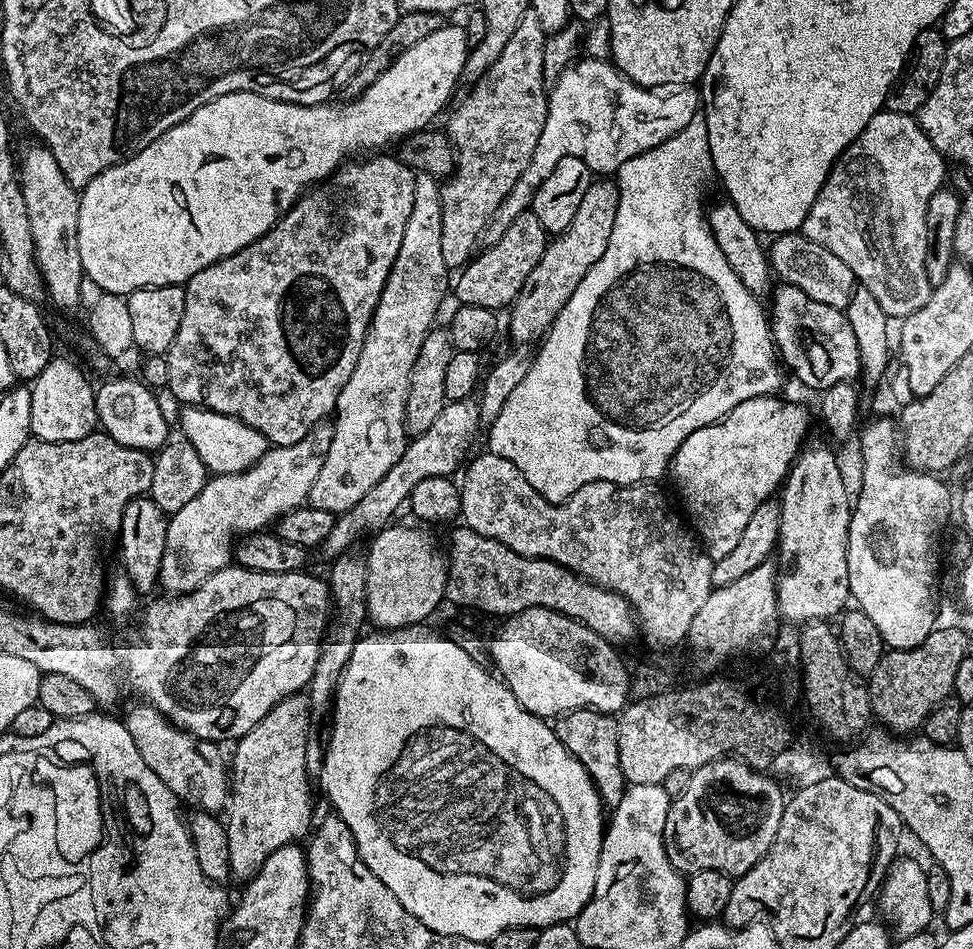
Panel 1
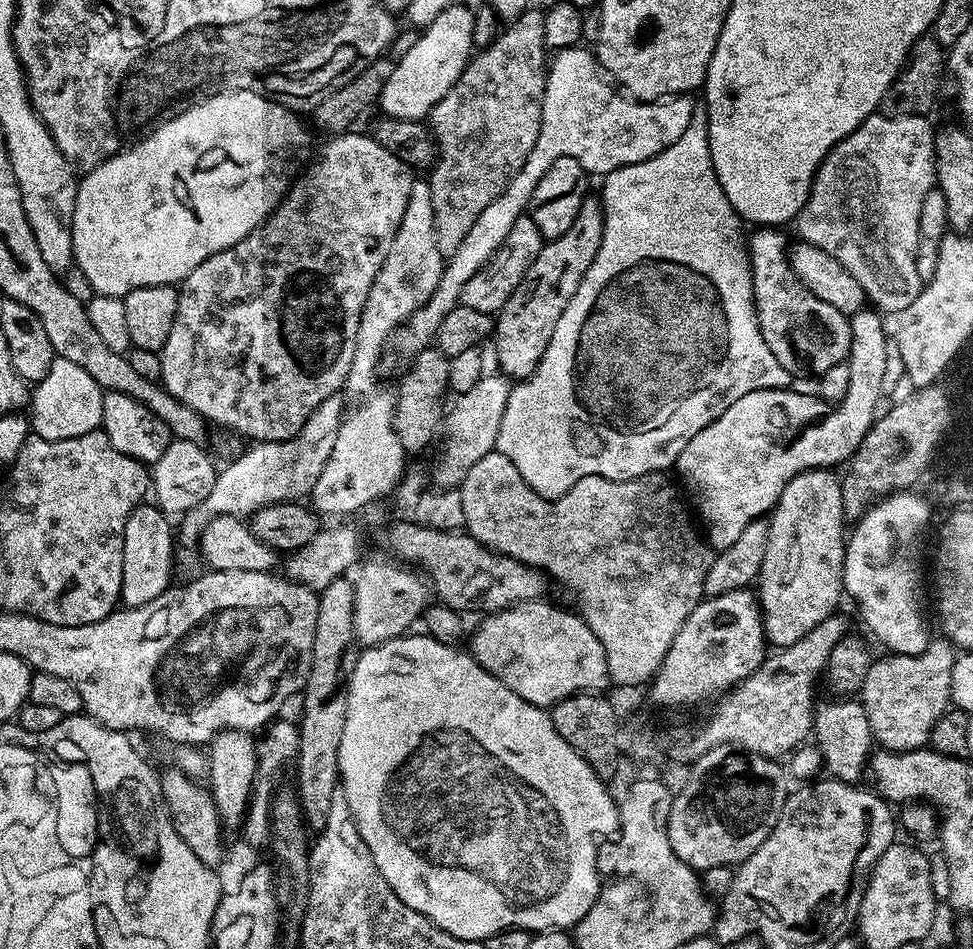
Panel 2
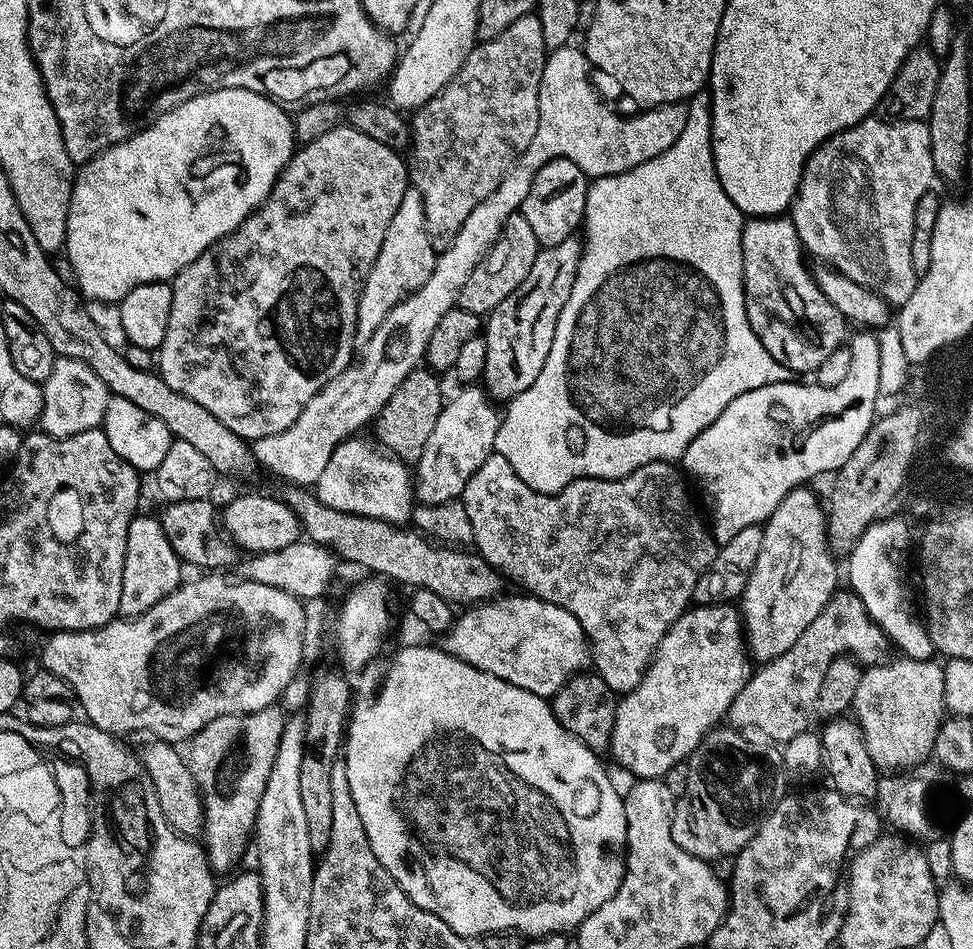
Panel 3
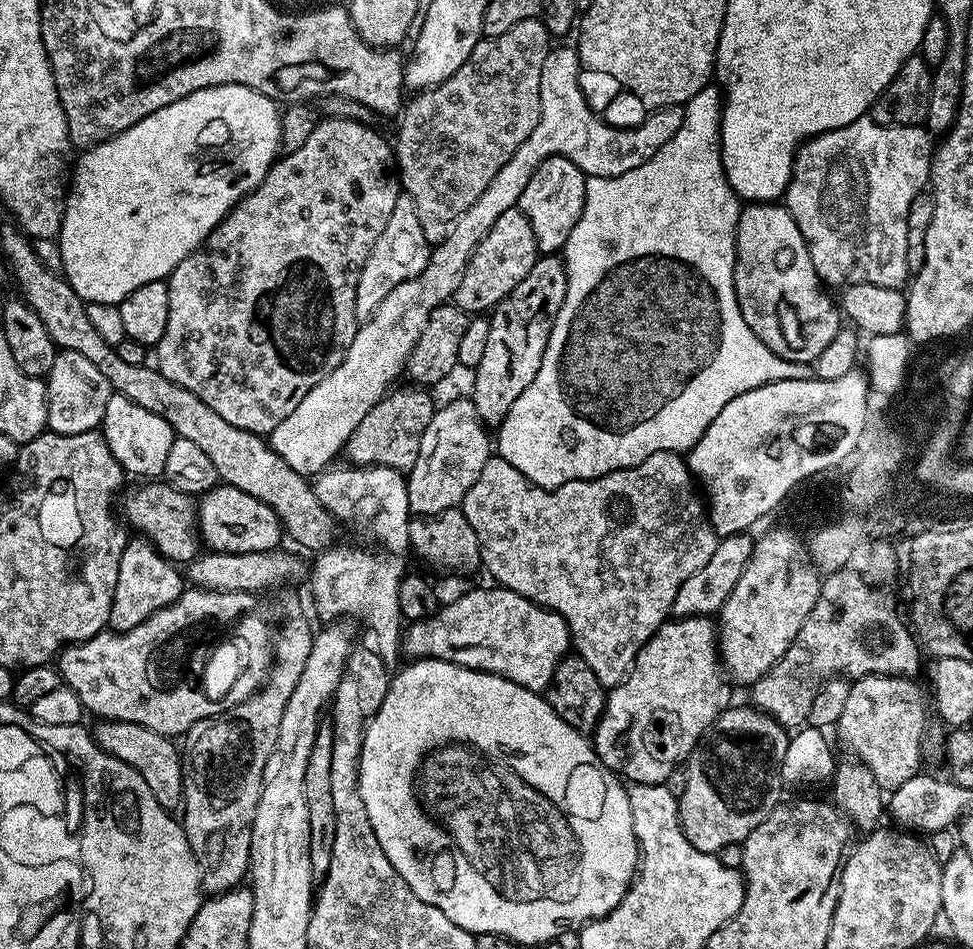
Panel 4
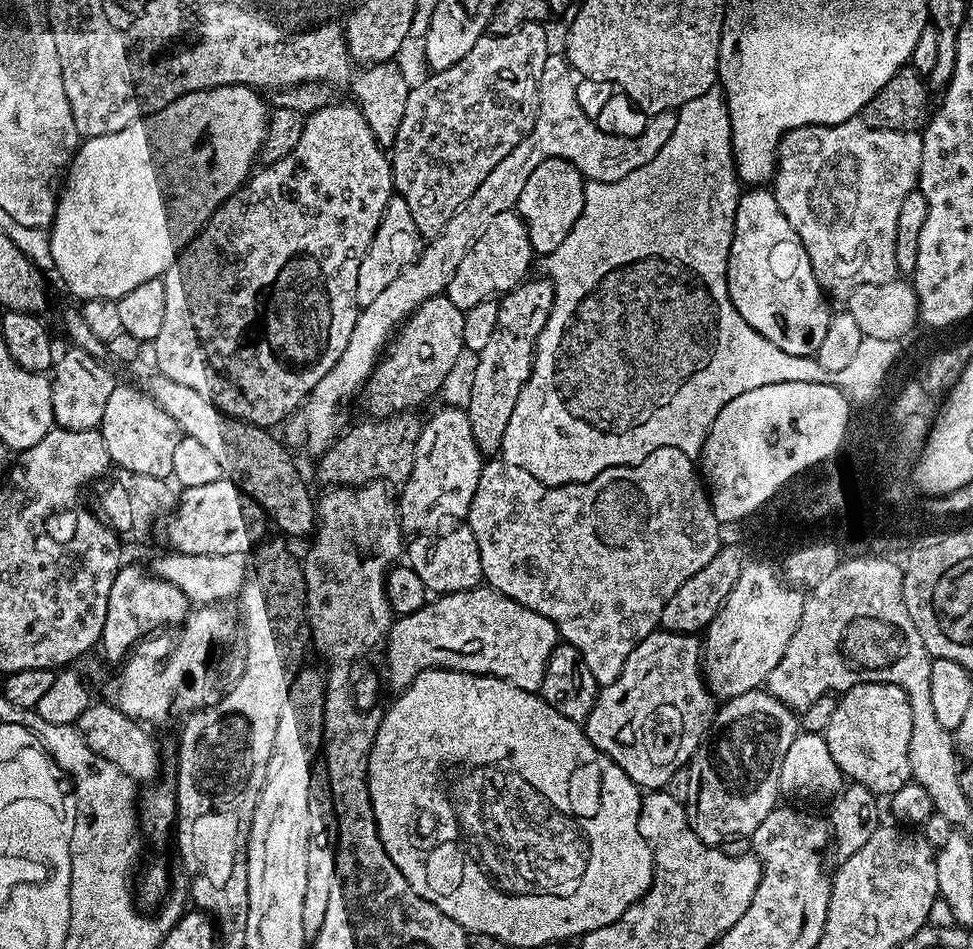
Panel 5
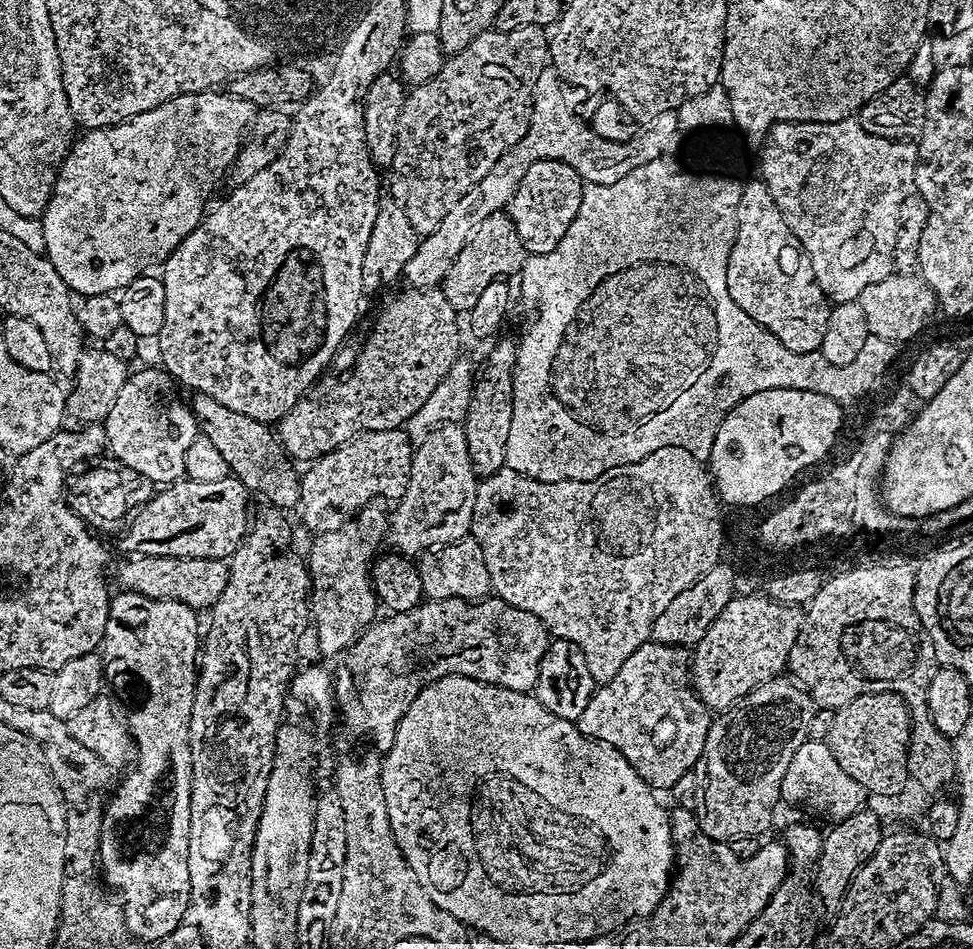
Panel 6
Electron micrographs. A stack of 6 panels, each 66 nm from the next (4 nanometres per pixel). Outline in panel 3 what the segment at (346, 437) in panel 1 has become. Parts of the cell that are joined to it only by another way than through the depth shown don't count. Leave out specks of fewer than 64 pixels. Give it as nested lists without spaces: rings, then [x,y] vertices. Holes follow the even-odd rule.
[[[409,187],[402,194],[402,203],[394,218],[390,218],[390,226],[386,226],[386,238],[382,238],[382,250],[378,258],[374,258],[374,266],[370,266],[370,274],[360,291],[358,298],[358,318],[356,319],[356,338],[363,342],[369,340],[382,326],[382,318],[398,306],[411,292],[418,290],[436,265],[438,249],[433,246],[426,230],[426,214],[422,206],[422,194],[417,188]],[[349,438],[330,454],[322,478],[314,485],[316,497],[326,506],[358,516],[376,516],[391,524],[407,525],[414,507],[414,480],[409,465],[381,450],[371,439]]]

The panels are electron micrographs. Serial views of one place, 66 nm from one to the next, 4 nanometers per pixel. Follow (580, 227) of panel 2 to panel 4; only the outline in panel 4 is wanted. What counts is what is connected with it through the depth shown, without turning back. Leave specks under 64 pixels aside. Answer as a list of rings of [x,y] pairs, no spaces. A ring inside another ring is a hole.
[[[544,254],[536,259],[530,274],[502,298],[502,302],[491,309],[488,325],[490,338],[486,338],[486,350],[482,353],[482,362],[474,370],[476,376],[472,380],[472,393],[470,399],[474,410],[478,410],[478,418],[492,430],[499,429],[504,419],[510,414],[514,402],[518,402],[520,395],[534,382],[538,370],[542,366],[542,354],[548,345],[550,330],[558,310],[562,310],[562,302],[566,298],[566,270],[563,259],[556,254]]]

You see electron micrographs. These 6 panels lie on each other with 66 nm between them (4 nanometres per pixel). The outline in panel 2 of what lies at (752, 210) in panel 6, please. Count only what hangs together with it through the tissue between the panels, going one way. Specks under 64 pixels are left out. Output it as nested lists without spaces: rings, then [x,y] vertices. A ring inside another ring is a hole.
[[[760,226],[755,229],[752,241],[747,241],[746,251],[748,262],[752,269],[752,305],[756,308],[756,321],[760,327],[762,338],[766,346],[770,346],[770,354],[778,358],[778,362],[787,372],[805,372],[812,378],[826,374],[834,366],[845,363],[848,351],[852,348],[852,325],[849,317],[842,315],[830,302],[822,302],[812,291],[804,285],[804,281],[797,278],[794,270],[788,264],[786,244],[779,227]]]

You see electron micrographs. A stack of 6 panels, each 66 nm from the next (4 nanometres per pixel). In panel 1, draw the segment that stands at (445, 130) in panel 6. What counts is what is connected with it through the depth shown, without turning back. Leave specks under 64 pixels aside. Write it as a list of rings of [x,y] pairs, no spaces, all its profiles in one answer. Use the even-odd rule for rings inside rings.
[[[527,12],[518,22],[518,30],[510,37],[510,42],[498,54],[498,60],[478,78],[476,83],[467,89],[468,93],[455,101],[454,107],[447,113],[448,128],[446,135],[456,152],[456,168],[452,175],[440,184],[440,201],[442,202],[442,262],[450,270],[463,269],[477,251],[476,243],[485,235],[492,215],[502,206],[506,194],[514,190],[514,182],[522,178],[522,170],[530,166],[530,157],[534,154],[534,146],[538,146],[538,138],[542,135],[542,126],[546,126],[548,113],[548,94],[544,71],[542,70],[542,50],[546,33],[542,30],[542,22],[534,13]]]

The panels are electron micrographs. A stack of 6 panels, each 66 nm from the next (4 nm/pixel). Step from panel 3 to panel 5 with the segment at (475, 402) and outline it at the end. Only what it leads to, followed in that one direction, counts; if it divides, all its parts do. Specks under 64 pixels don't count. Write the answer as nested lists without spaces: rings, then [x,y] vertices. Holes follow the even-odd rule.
[[[463,407],[444,408],[429,420],[425,419],[416,443],[414,466],[399,489],[400,496],[398,492],[398,523],[401,529],[408,534],[432,534],[453,522],[463,521],[474,498],[474,490],[478,490],[481,467],[482,454],[474,442],[474,436],[470,434],[468,414]]]

